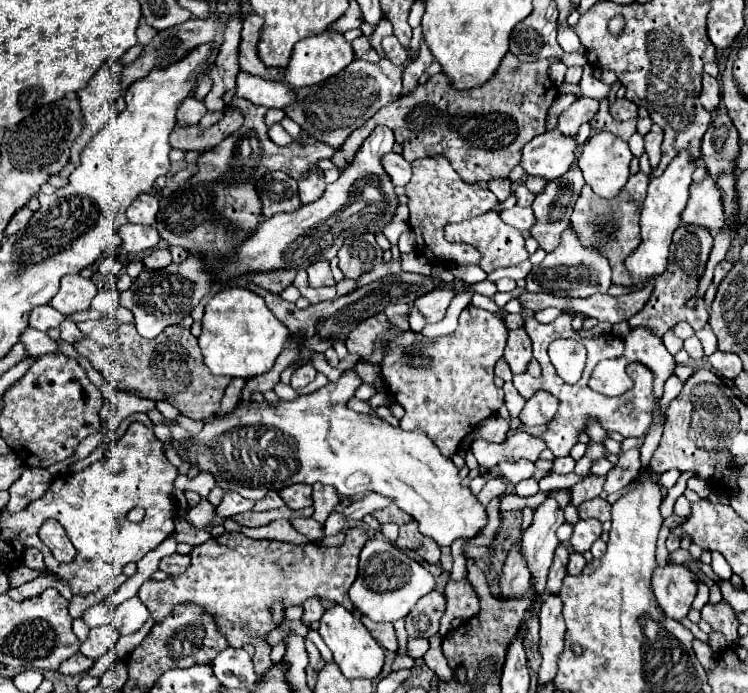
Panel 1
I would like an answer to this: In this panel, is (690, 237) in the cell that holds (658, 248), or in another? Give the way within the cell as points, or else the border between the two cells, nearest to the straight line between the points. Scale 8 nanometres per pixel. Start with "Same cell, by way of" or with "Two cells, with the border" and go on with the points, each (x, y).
Two cells, with the border (652, 282), (658, 276), (664, 275), (668, 265), (669, 247), (672, 243), (674, 232), (681, 224)

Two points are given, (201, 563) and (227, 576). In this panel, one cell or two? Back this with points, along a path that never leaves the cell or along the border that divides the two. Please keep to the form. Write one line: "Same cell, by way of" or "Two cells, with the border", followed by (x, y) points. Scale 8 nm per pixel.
Same cell, by way of (214, 568)

